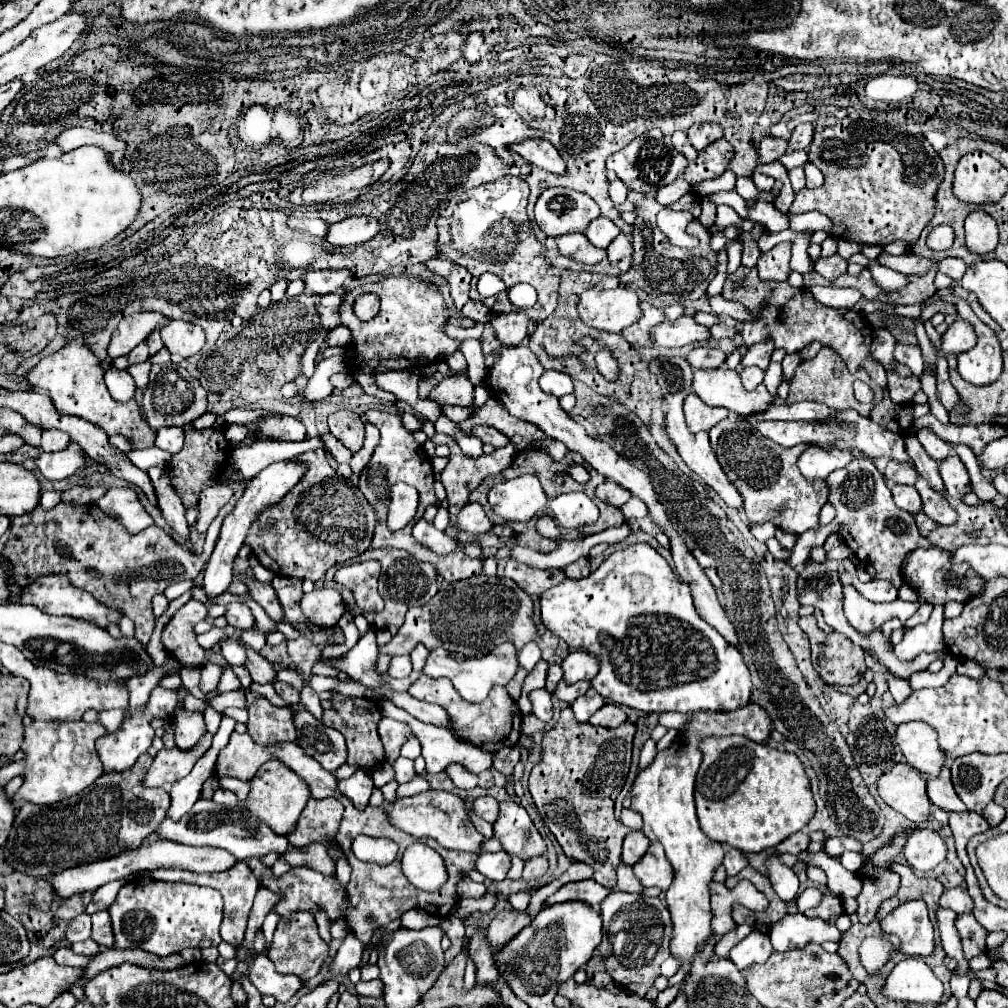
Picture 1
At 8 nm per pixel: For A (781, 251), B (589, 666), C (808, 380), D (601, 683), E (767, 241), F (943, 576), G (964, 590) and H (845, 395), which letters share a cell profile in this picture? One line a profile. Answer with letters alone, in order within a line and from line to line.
A
B
C H
D
E
F G

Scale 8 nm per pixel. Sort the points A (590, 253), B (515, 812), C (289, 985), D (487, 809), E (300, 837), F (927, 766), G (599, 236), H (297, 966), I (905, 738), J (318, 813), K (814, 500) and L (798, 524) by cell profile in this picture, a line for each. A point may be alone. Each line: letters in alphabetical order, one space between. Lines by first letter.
A
B
C
D
E J
F I
G
H
K L

